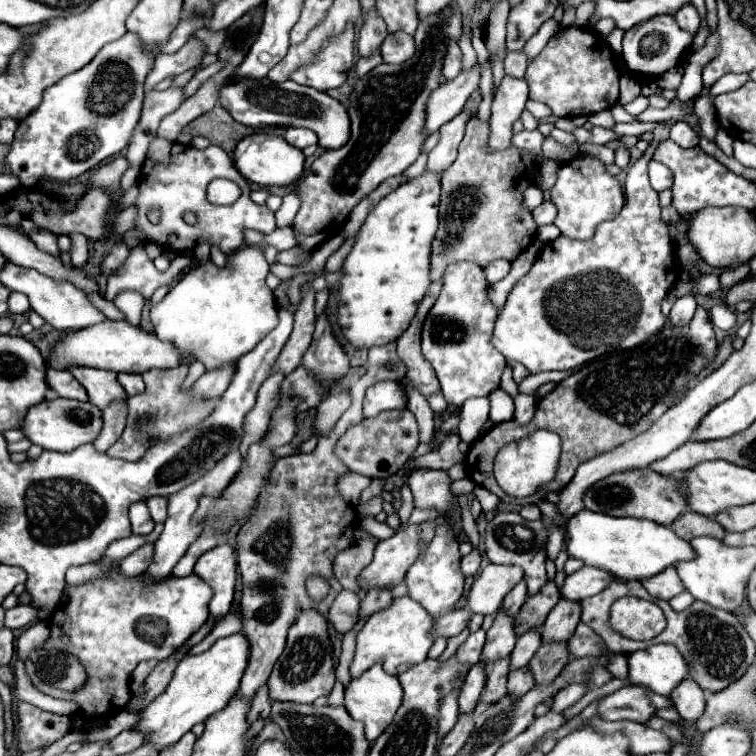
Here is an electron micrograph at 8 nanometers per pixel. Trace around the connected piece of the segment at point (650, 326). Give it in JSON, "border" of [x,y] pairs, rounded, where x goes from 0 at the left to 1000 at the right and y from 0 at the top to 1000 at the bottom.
{"border":[[[864,185],[851,206],[829,225],[827,272],[819,286],[792,296],[782,317],[750,317],[747,312],[739,312],[721,323],[697,365],[679,378],[668,405],[657,413],[649,455],[671,476],[689,479],[700,495],[724,489],[763,489],[795,468],[843,460],[864,442],[874,439],[882,423],[874,415],[874,397],[896,376],[901,349],[885,312],[885,299],[874,291],[869,254],[861,249],[856,235],[856,217],[869,190],[872,188]]]}

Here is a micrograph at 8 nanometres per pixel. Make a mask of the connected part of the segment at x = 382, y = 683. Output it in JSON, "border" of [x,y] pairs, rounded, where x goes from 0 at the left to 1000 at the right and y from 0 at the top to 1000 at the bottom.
{"border":[[[501,878],[480,889],[478,897],[464,899],[464,905],[456,910],[456,937],[470,952],[483,958],[483,974],[491,981],[507,971],[512,958],[517,958],[517,950],[522,947],[530,926],[533,926],[533,910],[528,905],[528,897],[507,889]]]}

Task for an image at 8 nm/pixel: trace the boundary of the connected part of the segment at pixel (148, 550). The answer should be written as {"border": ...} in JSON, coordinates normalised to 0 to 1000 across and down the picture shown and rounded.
{"border":[[[189,720],[176,733],[171,733],[165,741],[157,743],[157,751],[165,762],[184,762],[189,759],[202,738],[202,720]]]}

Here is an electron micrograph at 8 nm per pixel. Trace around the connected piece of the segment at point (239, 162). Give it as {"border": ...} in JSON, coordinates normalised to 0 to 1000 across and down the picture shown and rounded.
{"border":[[[335,177],[321,183],[308,201],[311,222],[329,238],[343,246],[385,246],[390,243],[403,222],[403,204],[396,196],[380,190],[372,180],[364,177]]]}

